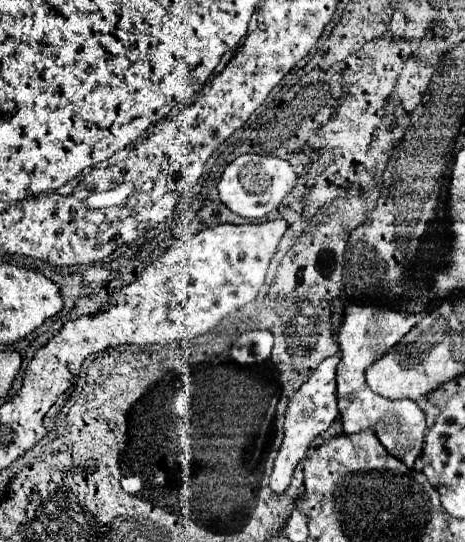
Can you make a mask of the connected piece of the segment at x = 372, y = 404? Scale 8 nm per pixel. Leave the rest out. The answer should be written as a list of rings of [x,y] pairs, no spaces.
[[[347,304],[343,324],[339,328],[339,348],[341,348],[341,362],[337,366],[337,390],[339,390],[339,410],[343,418],[343,430],[347,434],[361,432],[373,428],[381,444],[387,452],[399,460],[403,460],[409,468],[415,466],[423,450],[425,438],[425,412],[417,406],[417,402],[409,398],[389,400],[375,394],[365,382],[365,368],[387,354],[411,328],[417,324],[417,314],[407,310],[393,310],[383,306],[359,306]]]

